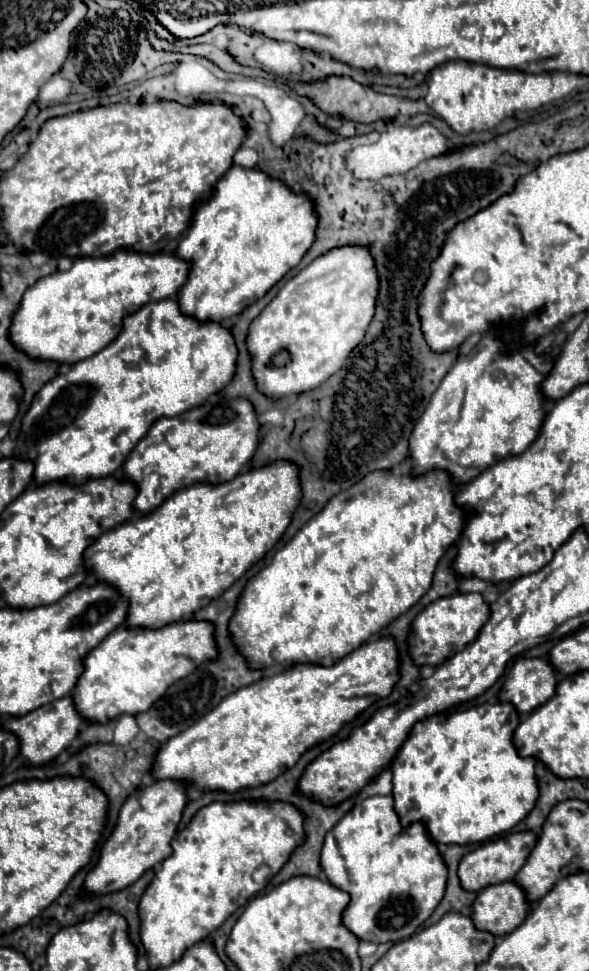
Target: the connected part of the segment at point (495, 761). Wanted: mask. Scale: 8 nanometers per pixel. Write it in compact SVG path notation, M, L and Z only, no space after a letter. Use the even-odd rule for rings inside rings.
M495 702L495 704L481 704L481 706L471 706L467 710L449 710L449 712L439 712L433 714L425 720L419 720L415 724L415 732L411 728L409 738L403 742L401 750L397 752L391 770L393 770L393 798L395 798L395 810L401 818L401 824L407 826L411 822L425 822L429 828L431 838L437 844L475 844L475 842L485 842L491 838L499 838L505 836L513 826L517 826L535 806L535 798L539 798L539 786L535 786L535 758L523 758L517 754L515 746L513 746L513 732L515 726L519 726L519 714L513 708L513 704L509 702Z

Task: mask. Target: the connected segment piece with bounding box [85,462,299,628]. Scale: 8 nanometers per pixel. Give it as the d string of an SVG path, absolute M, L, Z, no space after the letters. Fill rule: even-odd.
M271 462L271 466L259 466L259 470L243 472L243 474L239 474L233 480L223 482L223 484L205 484L205 482L191 484L191 486L171 494L171 498L167 498L167 502L163 502L153 512L137 514L131 520L119 524L115 530L109 530L107 534L103 534L103 538L95 540L85 550L85 564L103 582L119 588L129 598L129 614L125 620L127 626L133 626L133 628L135 626L151 626L151 628L155 628L155 626L165 626L167 622L189 620L191 614L195 614L199 608L207 606L207 600L213 600L213 598L221 596L221 592L231 588L233 582L237 582L257 560L261 560L265 556L265 552L269 552L277 544L277 540L285 534L287 526L291 524L291 514L295 512L295 506L299 506L299 478L295 478L295 474L299 474L299 466L295 466L295 462Z

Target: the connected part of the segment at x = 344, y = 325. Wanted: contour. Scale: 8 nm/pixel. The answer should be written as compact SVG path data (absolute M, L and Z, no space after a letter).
M341 246L315 258L297 276L287 280L269 306L253 320L247 346L253 356L253 374L263 394L279 400L289 394L301 394L317 388L331 374L341 370L351 350L359 346L367 326L375 316L375 298L379 296L379 272L367 246Z

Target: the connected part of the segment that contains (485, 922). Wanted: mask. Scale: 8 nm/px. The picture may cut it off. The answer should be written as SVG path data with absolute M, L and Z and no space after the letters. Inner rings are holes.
M515 882L491 884L477 894L471 918L479 930L489 930L495 936L505 936L515 926L523 924L531 910L525 890Z

